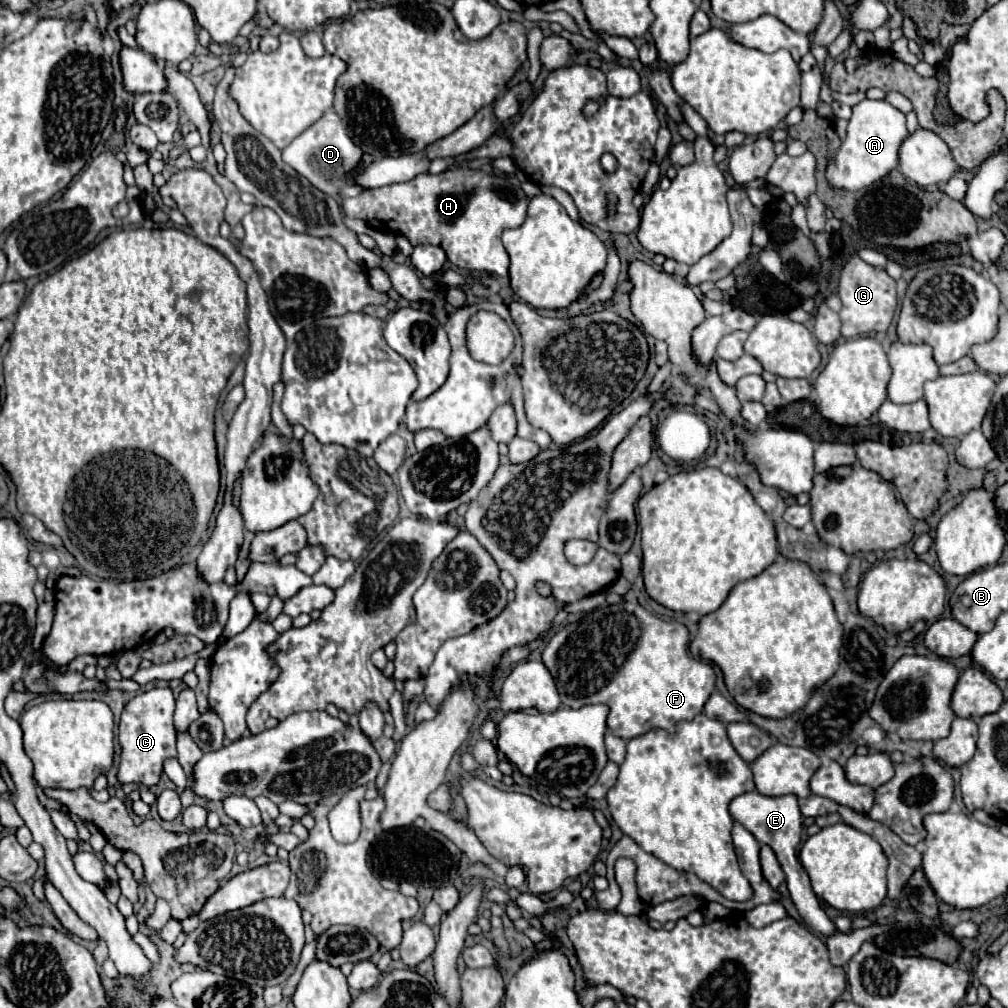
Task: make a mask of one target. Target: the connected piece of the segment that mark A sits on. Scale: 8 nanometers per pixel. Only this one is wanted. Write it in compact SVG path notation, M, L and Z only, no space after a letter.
M865 99L853 107L853 117L849 119L847 137L843 139L839 151L827 163L827 183L833 189L861 191L871 183L883 179L899 163L899 147L907 139L905 115L889 105L887 101Z

